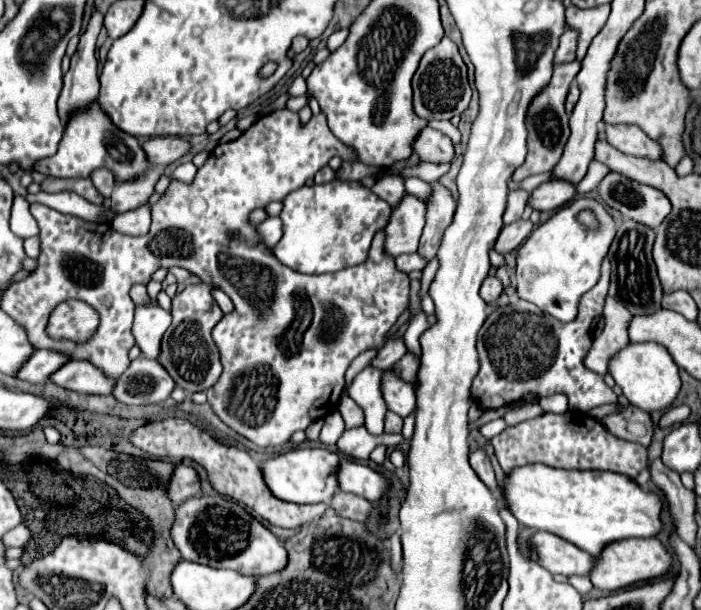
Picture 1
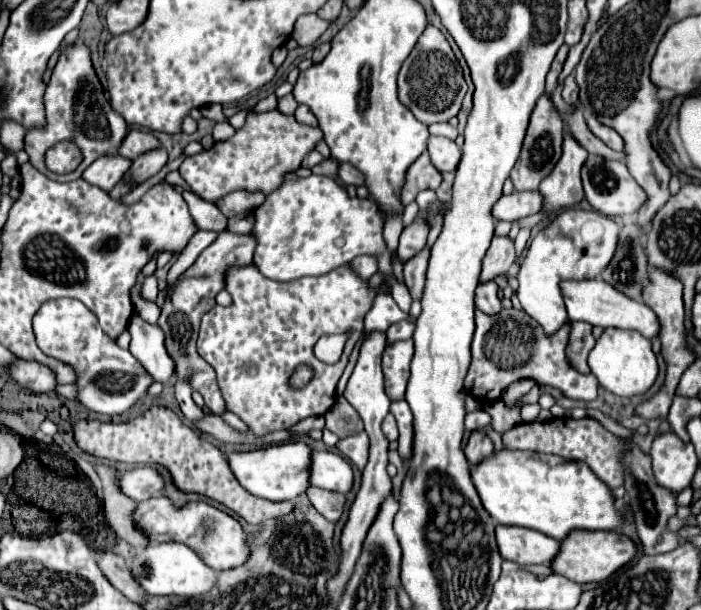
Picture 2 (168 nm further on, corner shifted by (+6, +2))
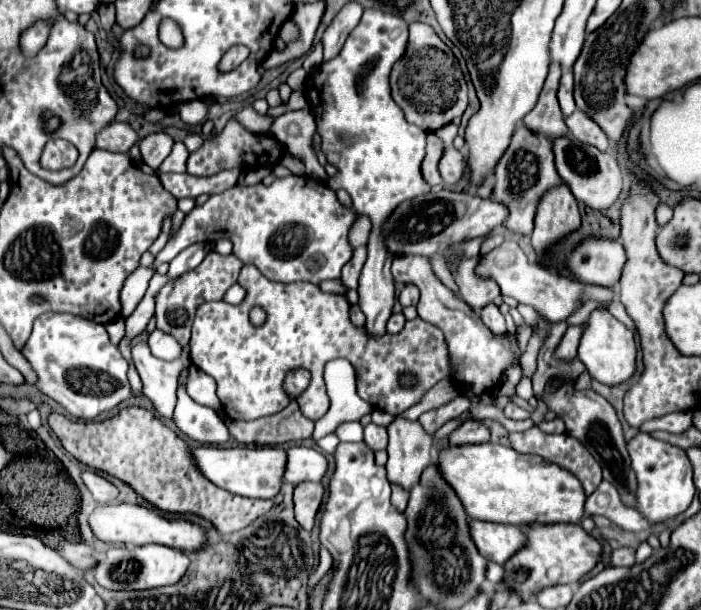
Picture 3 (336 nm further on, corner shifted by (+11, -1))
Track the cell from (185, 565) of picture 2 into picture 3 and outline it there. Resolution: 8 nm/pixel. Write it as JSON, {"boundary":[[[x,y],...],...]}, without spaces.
{"boundary":[[[147,544],[137,548],[109,548],[107,556],[93,568],[95,582],[109,590],[147,590],[177,584],[189,566],[189,556],[181,550],[173,550],[159,544]]]}

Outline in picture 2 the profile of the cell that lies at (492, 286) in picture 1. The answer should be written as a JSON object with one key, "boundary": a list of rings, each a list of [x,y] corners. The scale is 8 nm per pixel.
{"boundary":[[[494,281],[478,283],[478,287],[476,287],[476,307],[484,313],[498,313],[500,311],[498,285]]]}

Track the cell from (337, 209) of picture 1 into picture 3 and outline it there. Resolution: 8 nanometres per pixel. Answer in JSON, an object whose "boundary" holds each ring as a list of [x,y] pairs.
{"boundary":[[[285,176],[277,178],[271,186],[265,184],[255,184],[255,186],[243,186],[235,184],[233,188],[209,196],[207,202],[195,206],[189,214],[185,214],[185,220],[181,222],[179,230],[167,240],[165,248],[155,256],[152,268],[139,267],[128,276],[121,289],[121,316],[127,318],[135,306],[141,302],[149,286],[156,268],[163,262],[171,262],[181,250],[195,242],[215,242],[217,238],[227,238],[233,242],[233,254],[241,258],[243,264],[253,264],[257,266],[269,280],[275,282],[311,282],[319,284],[323,280],[333,280],[337,274],[341,274],[341,254],[353,254],[347,234],[349,228],[355,222],[355,210],[345,208],[339,200],[337,194],[325,186],[325,182],[313,180],[311,176]]]}

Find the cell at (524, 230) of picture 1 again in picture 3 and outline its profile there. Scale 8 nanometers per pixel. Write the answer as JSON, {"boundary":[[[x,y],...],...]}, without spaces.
{"boundary":[[[477,256],[463,260],[457,268],[457,276],[455,282],[459,286],[461,298],[475,310],[479,312],[481,308],[485,308],[485,304],[493,302],[499,296],[499,286],[491,280],[491,278],[481,278],[475,274],[475,266],[477,266]]]}

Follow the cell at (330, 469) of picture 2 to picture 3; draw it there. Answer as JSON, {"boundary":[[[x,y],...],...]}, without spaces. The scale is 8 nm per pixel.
{"boundary":[[[305,446],[287,448],[287,464],[283,480],[291,484],[299,484],[305,480],[321,482],[325,470],[327,470],[327,460],[321,452]]]}

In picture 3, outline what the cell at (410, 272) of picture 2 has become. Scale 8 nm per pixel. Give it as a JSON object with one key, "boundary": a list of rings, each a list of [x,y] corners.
{"boundary":[[[407,284],[405,290],[399,294],[399,302],[401,302],[403,308],[405,306],[417,306],[417,302],[419,302],[419,288],[415,284]]]}

